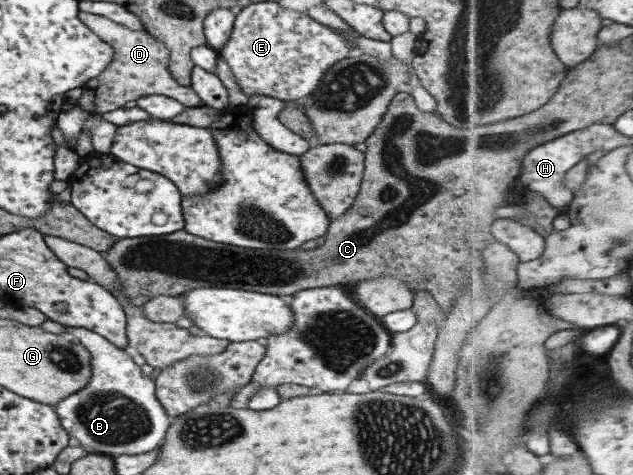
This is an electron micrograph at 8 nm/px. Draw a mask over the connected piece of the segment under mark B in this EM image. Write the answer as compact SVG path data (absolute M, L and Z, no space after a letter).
M68 326L64 327L64 332L67 337L77 338L78 342L88 350L92 373L89 374L88 383L82 389L66 396L54 406L54 413L61 428L75 438L80 443L80 447L84 450L90 448L92 453L115 457L147 453L159 448L172 418L165 416L163 408L156 401L155 381L140 372L139 366L124 352L124 349L114 346L99 334Z

